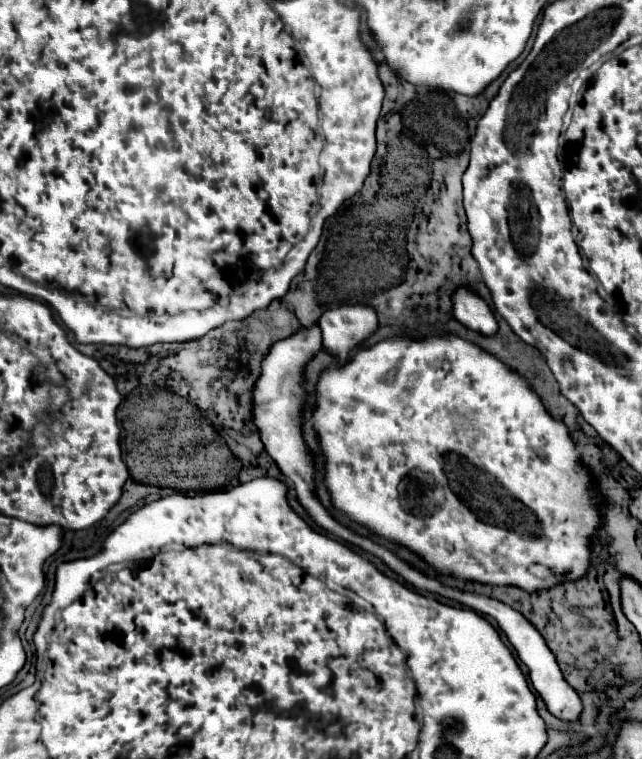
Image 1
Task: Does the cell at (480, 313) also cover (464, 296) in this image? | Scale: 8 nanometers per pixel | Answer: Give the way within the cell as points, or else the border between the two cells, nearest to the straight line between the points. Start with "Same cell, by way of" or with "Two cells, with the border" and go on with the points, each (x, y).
Same cell, by way of (471, 306)

